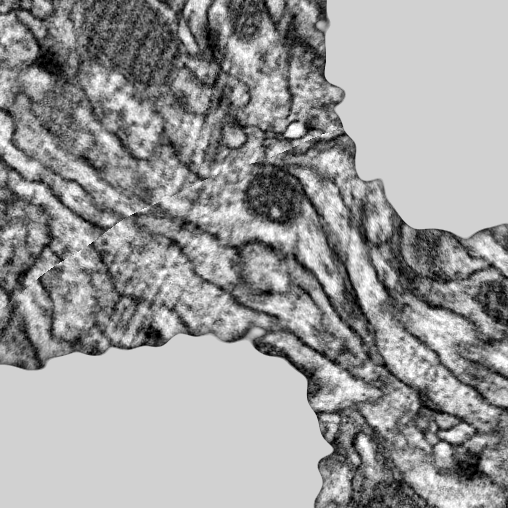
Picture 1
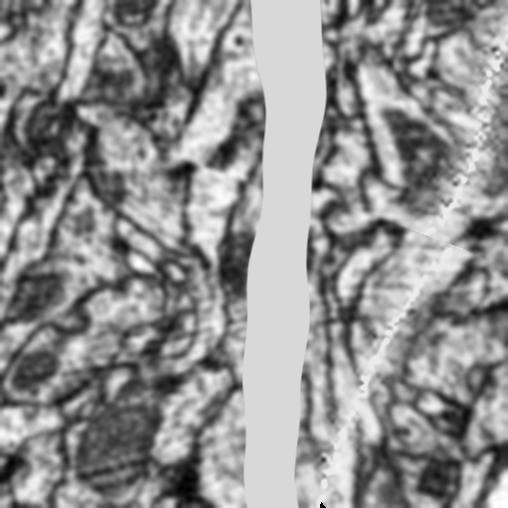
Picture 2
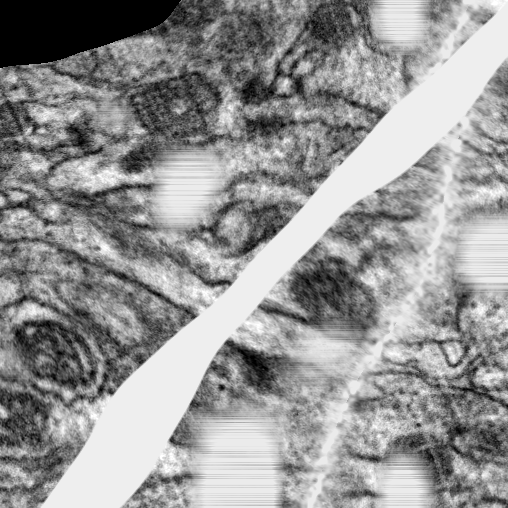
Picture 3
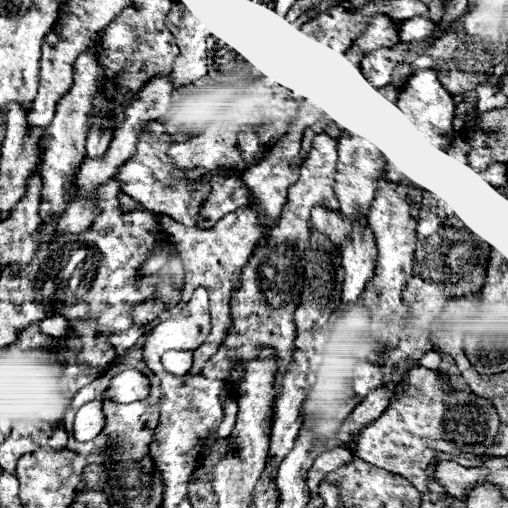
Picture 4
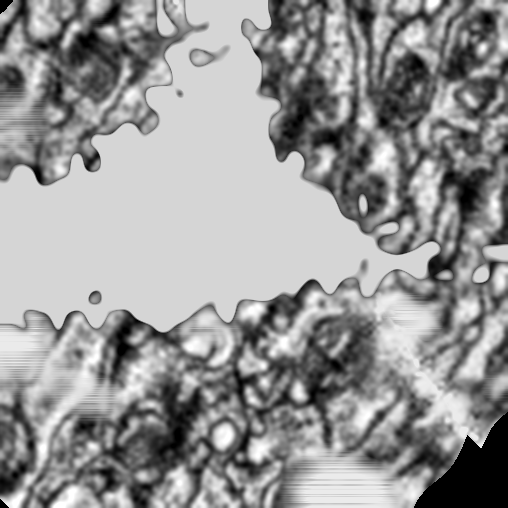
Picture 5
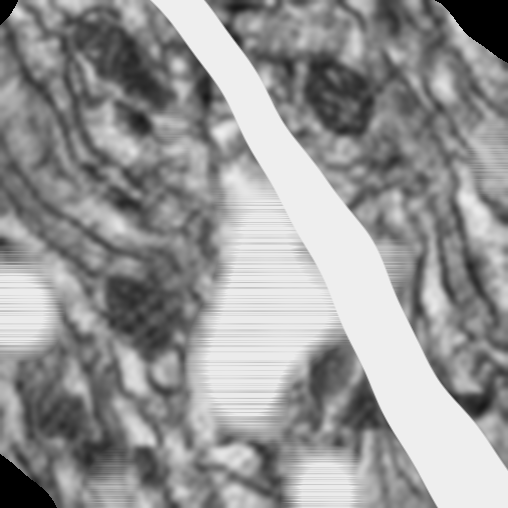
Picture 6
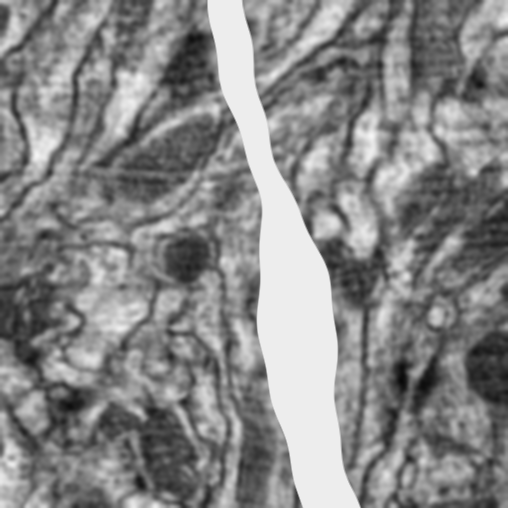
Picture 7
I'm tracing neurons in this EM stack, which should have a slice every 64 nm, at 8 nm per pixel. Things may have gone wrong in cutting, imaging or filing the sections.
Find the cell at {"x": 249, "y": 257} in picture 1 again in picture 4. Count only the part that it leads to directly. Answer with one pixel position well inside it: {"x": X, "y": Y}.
{"x": 334, "y": 225}

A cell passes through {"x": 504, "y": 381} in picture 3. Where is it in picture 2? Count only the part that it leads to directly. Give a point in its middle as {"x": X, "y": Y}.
{"x": 116, "y": 382}

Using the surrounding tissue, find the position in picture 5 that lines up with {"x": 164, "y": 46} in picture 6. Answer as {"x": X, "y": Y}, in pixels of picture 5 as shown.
{"x": 211, "y": 454}

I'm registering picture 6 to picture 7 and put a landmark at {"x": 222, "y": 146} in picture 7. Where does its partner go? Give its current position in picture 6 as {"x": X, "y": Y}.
{"x": 304, "y": 393}

